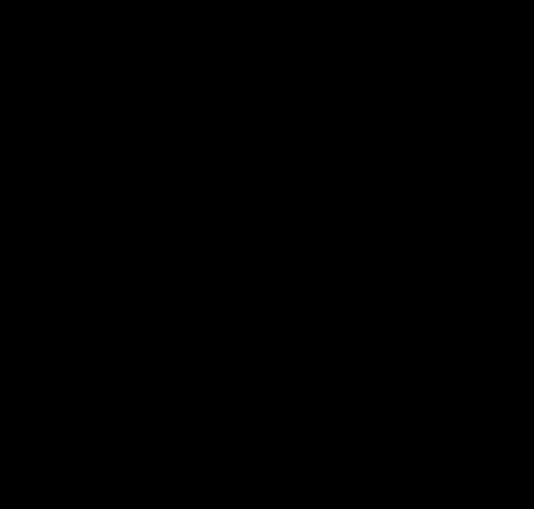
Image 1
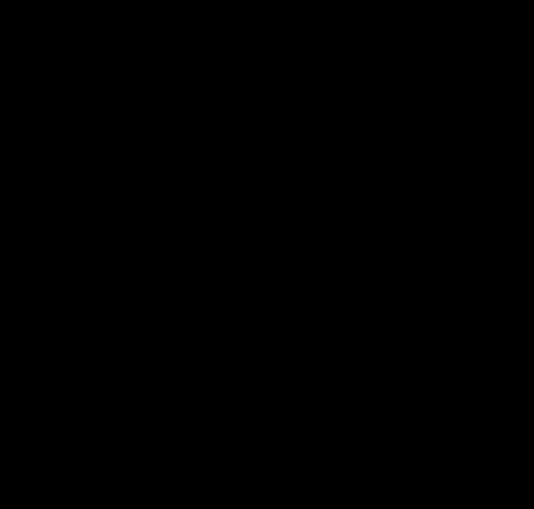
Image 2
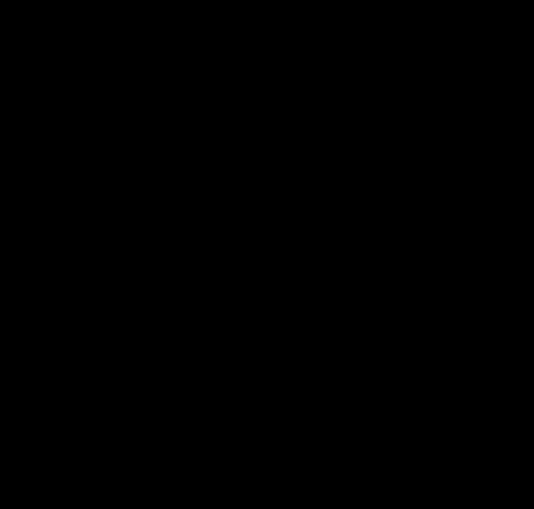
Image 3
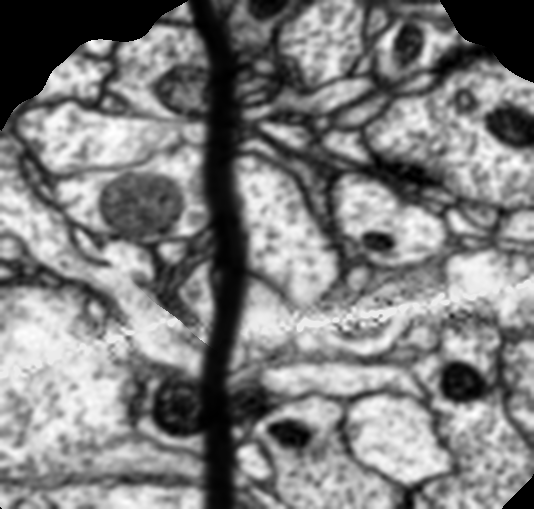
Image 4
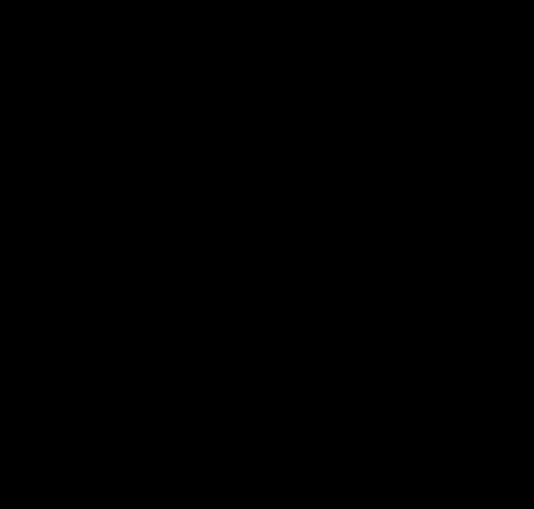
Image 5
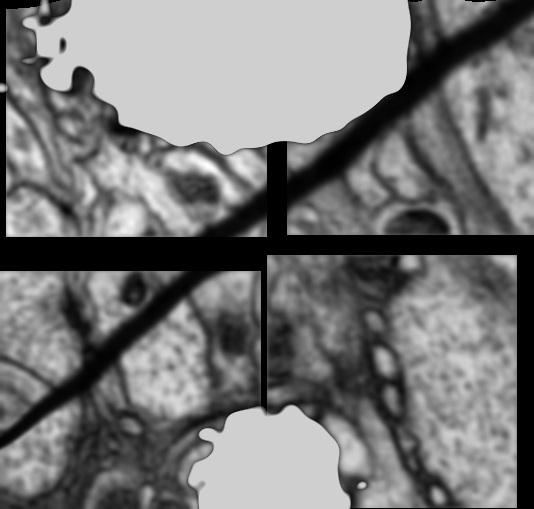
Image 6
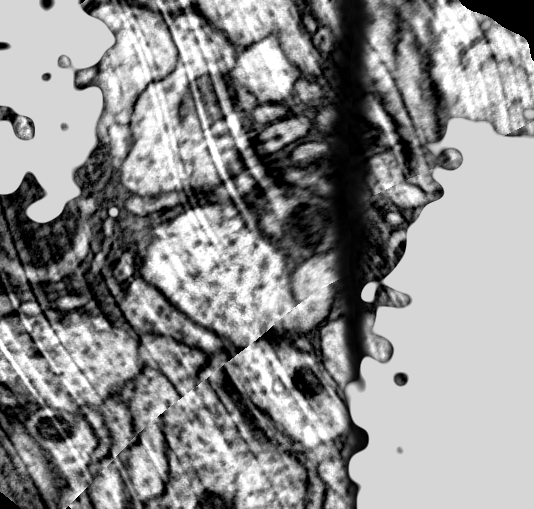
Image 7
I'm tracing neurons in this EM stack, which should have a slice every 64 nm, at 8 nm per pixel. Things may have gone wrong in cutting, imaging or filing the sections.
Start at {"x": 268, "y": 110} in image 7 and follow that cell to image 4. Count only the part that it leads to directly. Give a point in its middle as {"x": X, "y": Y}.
{"x": 169, "y": 252}

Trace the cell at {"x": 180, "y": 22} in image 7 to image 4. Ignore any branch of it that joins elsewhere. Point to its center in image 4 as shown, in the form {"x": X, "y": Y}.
{"x": 170, "y": 196}

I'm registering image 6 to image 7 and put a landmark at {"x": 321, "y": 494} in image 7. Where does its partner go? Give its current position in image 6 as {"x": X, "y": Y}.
{"x": 64, "y": 189}

